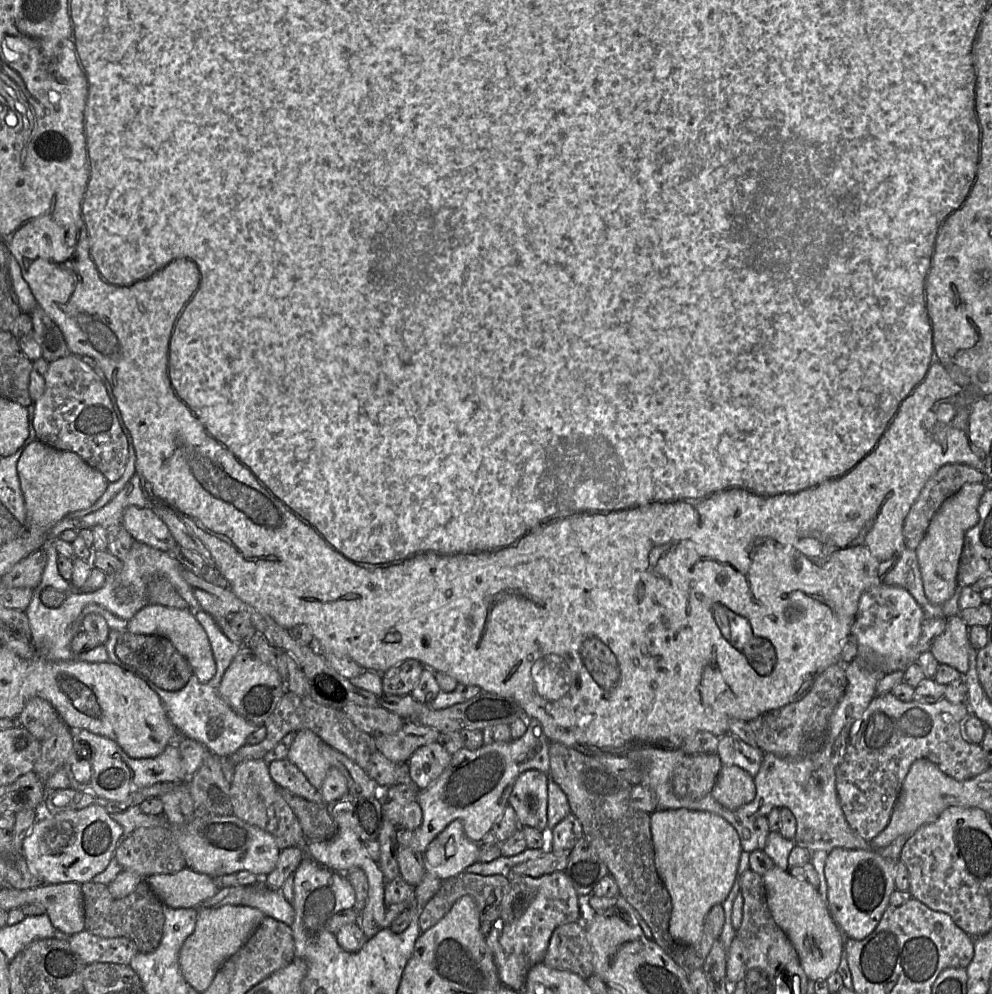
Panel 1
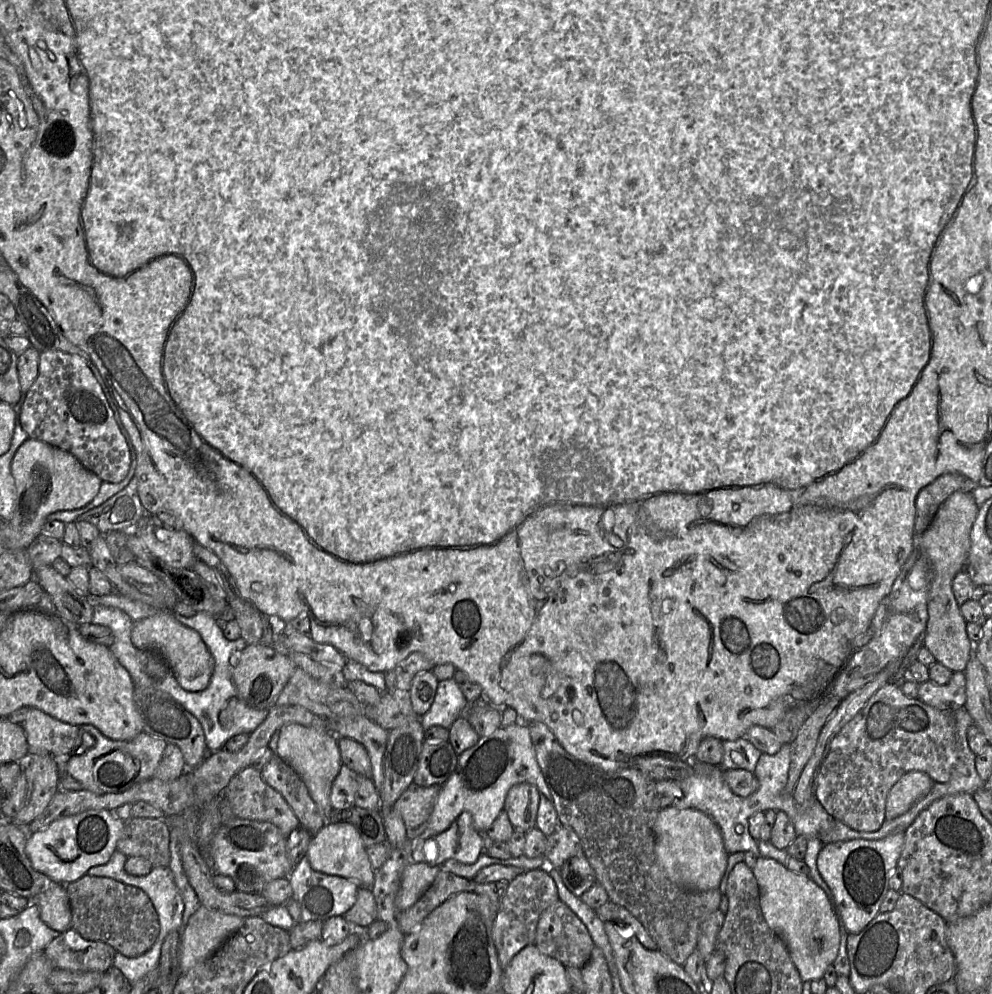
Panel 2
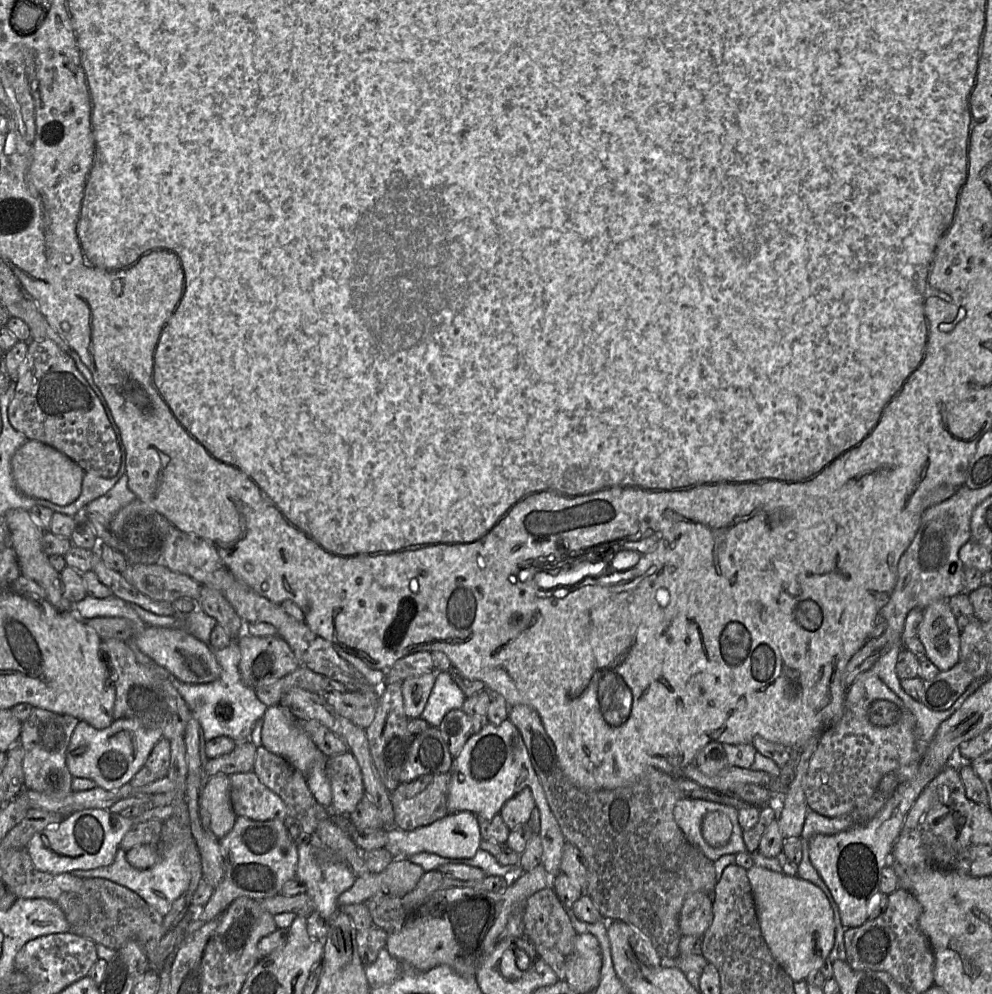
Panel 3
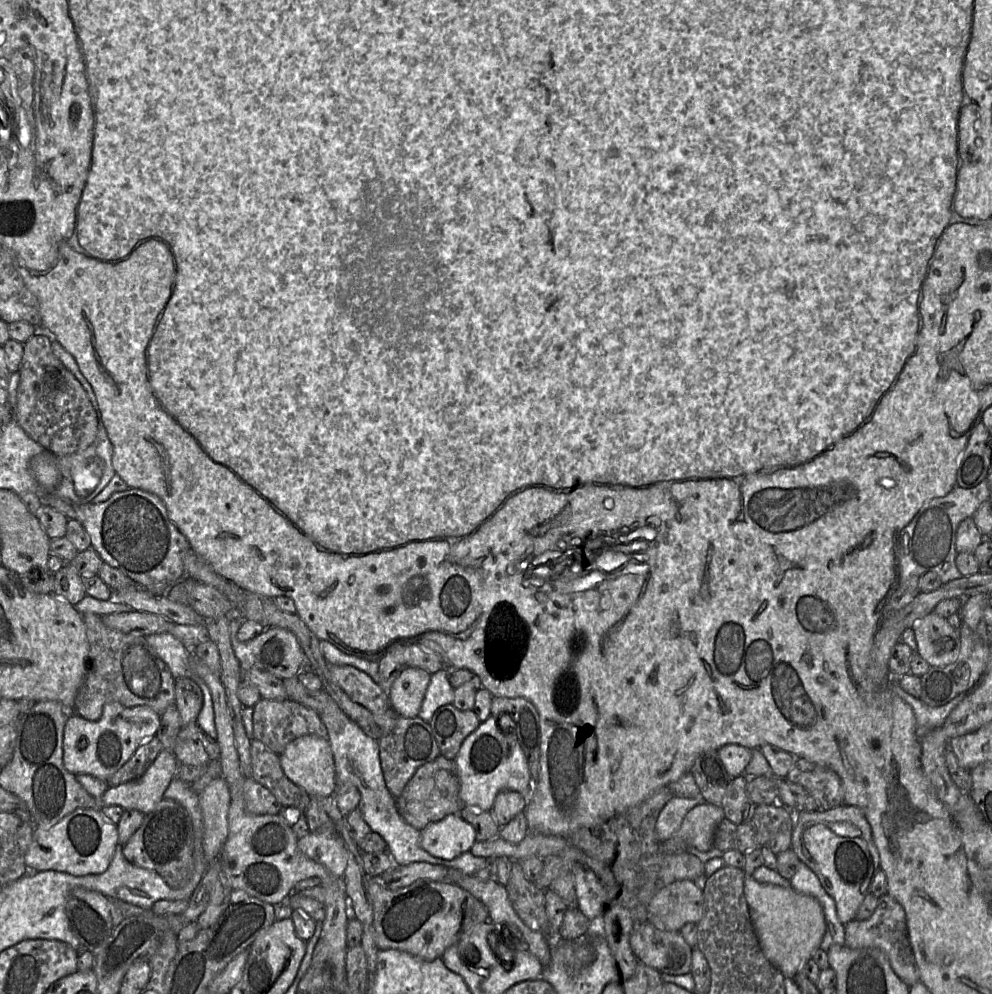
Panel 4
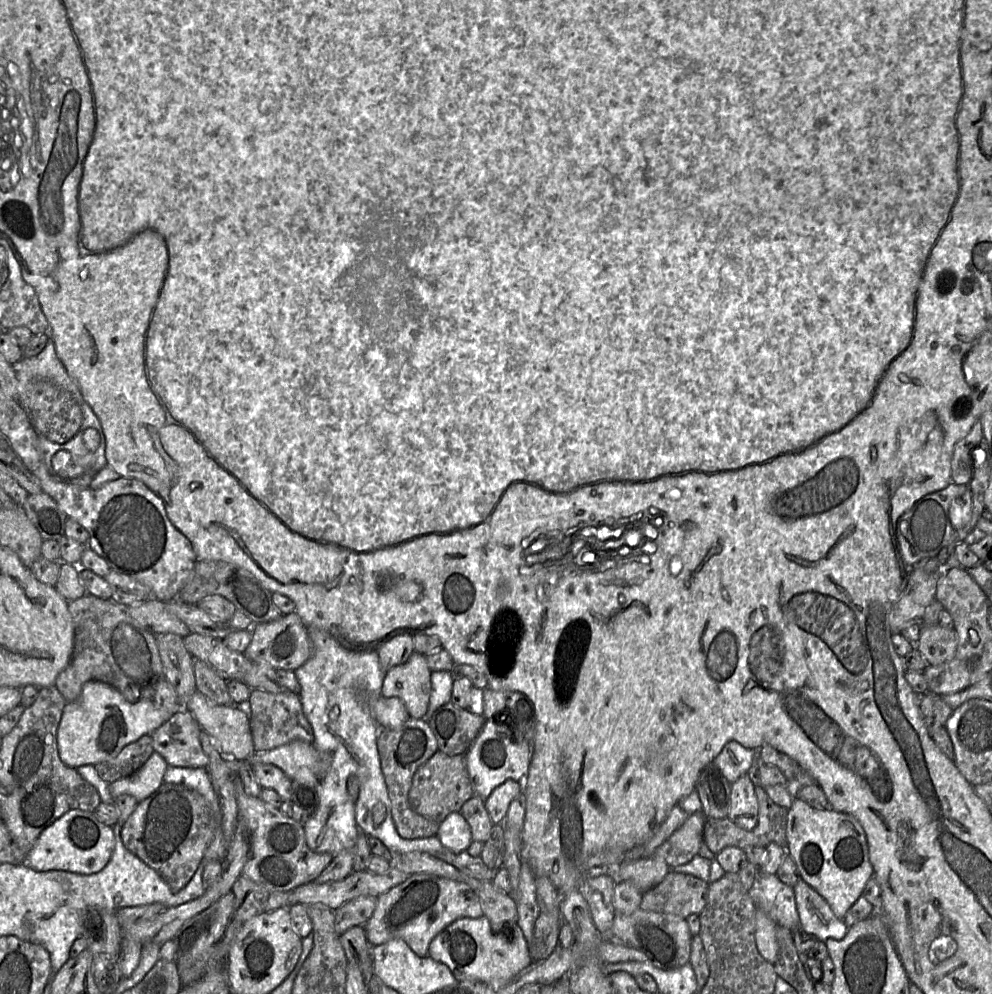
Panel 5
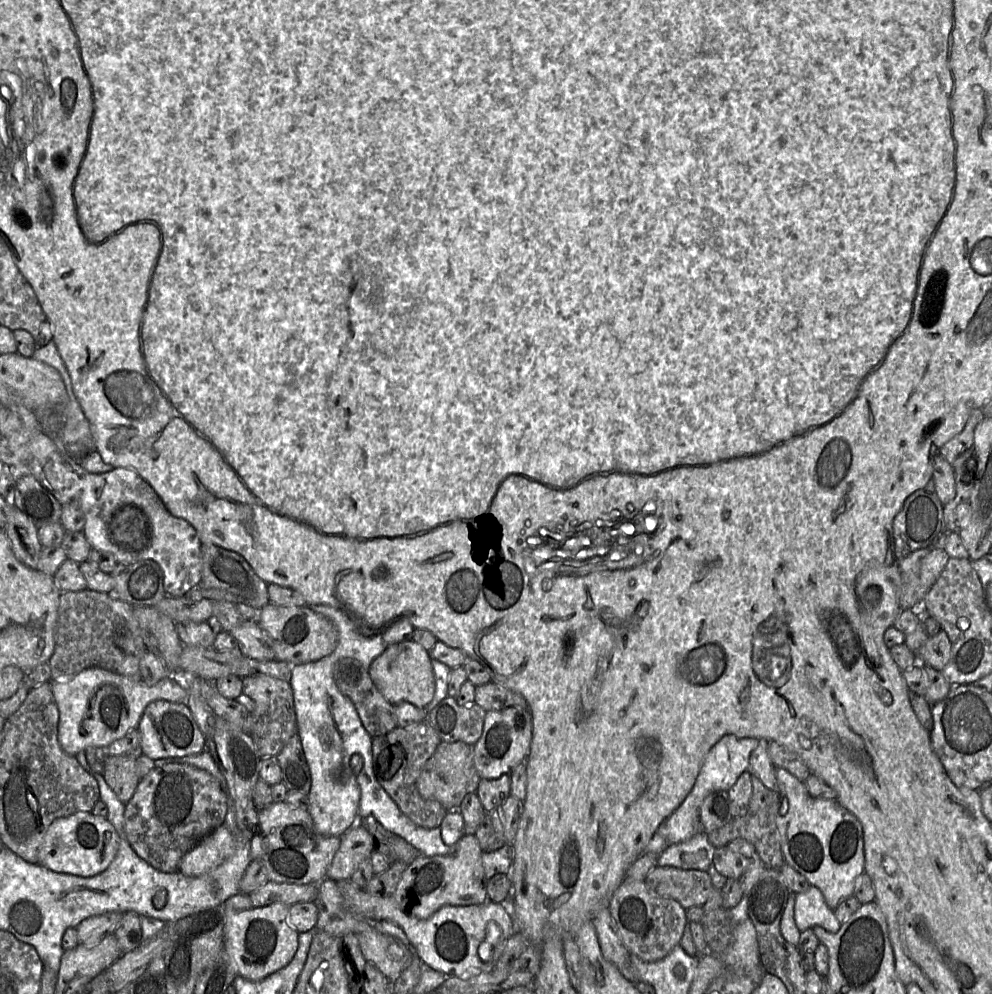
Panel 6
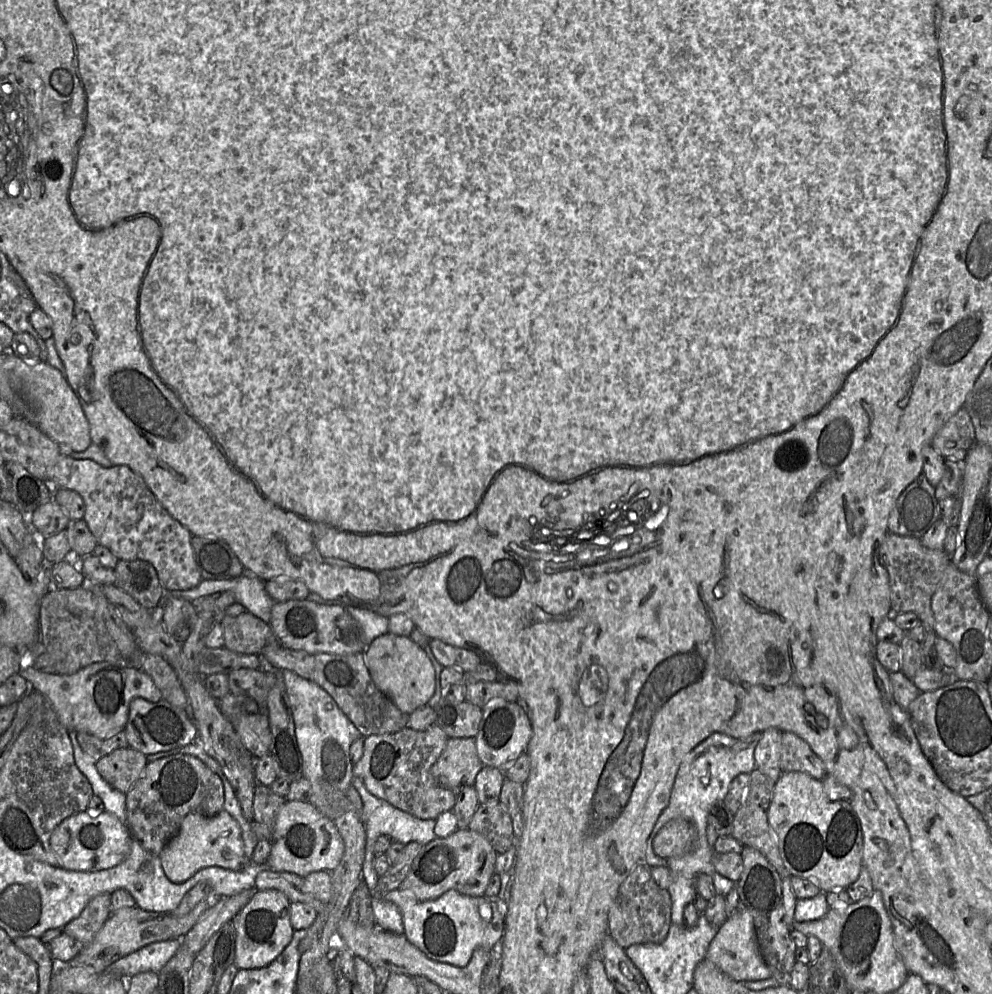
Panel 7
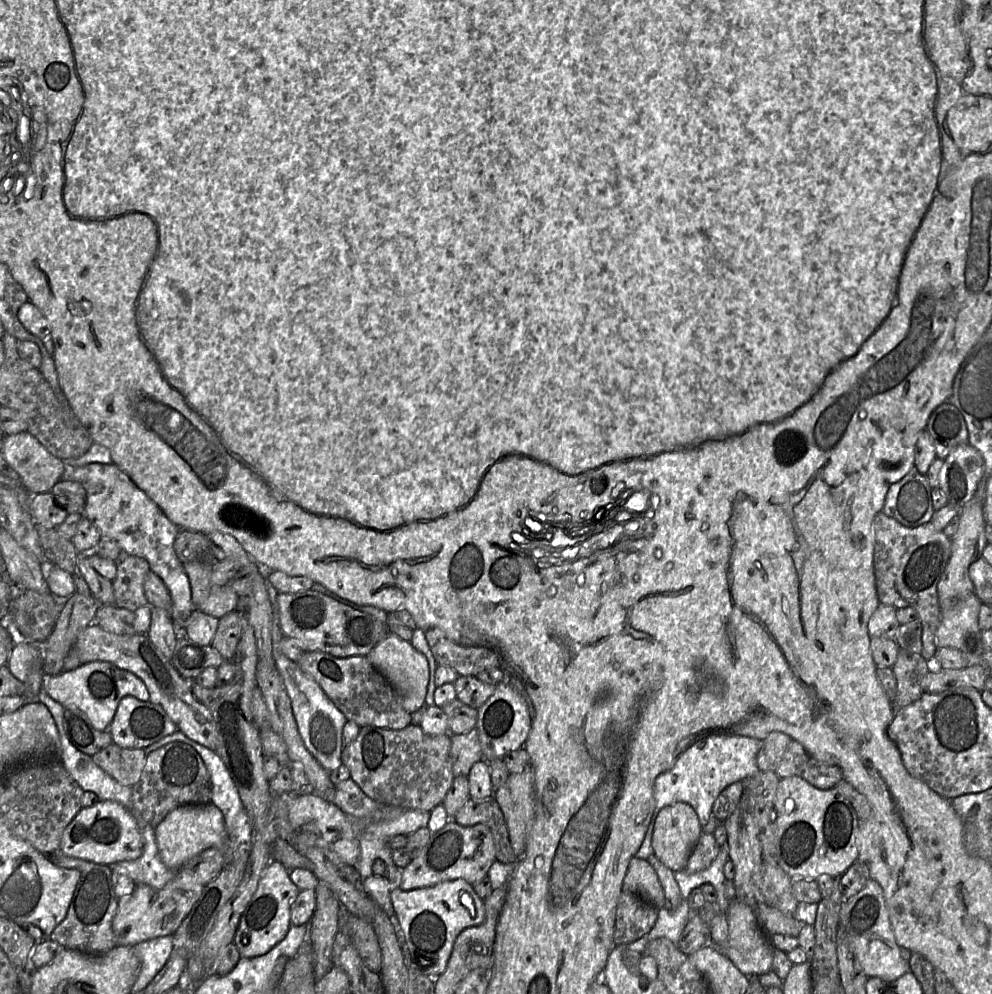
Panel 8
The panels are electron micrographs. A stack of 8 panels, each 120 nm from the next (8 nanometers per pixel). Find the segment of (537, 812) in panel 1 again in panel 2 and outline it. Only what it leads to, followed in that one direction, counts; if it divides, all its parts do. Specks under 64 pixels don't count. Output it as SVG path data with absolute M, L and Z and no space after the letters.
M518 783L507 793L503 811L508 814L515 831L528 832L536 827L540 792L529 783Z

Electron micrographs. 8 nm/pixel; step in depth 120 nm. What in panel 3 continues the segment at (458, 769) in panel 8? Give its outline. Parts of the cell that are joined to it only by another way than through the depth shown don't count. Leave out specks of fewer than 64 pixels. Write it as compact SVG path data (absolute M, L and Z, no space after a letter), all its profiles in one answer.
M451 773L426 774L409 783L400 783L391 792L394 826L414 830L449 814L447 797Z

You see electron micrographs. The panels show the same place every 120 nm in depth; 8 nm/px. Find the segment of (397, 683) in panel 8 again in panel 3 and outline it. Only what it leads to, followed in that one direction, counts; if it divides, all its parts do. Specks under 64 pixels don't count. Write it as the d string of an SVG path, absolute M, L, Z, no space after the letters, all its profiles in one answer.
M434 671L411 676L401 685L403 706L409 719L420 717L422 714L433 685L436 673Z

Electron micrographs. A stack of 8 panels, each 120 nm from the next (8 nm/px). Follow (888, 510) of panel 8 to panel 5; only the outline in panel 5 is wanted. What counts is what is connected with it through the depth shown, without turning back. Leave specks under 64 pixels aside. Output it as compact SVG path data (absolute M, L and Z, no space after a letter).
M951 482L946 488L923 496L900 516L895 533L900 557L907 568L911 569L921 560L933 557L937 557L944 565L944 571L962 567L954 554L957 533L952 527L949 508L955 498L962 496L969 489L969 484Z

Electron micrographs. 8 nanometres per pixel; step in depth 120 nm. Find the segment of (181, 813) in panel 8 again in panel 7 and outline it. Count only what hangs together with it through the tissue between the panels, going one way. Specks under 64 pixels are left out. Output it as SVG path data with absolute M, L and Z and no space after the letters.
M225 810L214 816L190 813L183 819L177 834L158 855L165 876L173 883L183 883L207 867L241 870L250 864L243 850L238 823Z

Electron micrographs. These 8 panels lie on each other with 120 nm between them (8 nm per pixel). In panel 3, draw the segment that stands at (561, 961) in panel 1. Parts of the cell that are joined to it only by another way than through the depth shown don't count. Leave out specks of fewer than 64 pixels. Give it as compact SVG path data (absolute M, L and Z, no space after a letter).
M551 886L526 899L523 915L524 936L532 944L555 949L565 958L571 954L578 934Z

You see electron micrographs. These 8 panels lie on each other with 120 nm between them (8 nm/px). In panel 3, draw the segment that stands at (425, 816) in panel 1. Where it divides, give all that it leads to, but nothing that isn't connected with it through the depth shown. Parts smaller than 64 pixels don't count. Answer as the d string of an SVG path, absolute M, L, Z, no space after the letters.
M508 719L499 725L486 722L483 728L471 736L457 757L454 758L447 797L449 813L470 811L476 816L492 819L503 805L524 788L532 792L536 808L540 812L540 829L543 855L542 864L550 878L560 873L563 847L566 843L559 823L545 796L542 784L532 766L523 738L517 727Z

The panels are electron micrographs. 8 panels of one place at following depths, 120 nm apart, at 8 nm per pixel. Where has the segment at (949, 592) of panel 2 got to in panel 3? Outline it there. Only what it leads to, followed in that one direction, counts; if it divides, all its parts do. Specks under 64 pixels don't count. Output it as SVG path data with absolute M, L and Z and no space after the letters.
M948 600L933 601L925 608L917 636L924 645L927 658L940 671L949 670L960 661L960 635L957 617L952 613Z

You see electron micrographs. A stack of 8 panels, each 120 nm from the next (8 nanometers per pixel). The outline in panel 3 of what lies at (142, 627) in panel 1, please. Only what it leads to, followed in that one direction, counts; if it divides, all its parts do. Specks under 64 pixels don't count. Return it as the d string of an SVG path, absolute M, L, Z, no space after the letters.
M147 626L137 635L135 643L141 652L181 682L206 684L217 680L220 676L220 666L210 646L184 629Z

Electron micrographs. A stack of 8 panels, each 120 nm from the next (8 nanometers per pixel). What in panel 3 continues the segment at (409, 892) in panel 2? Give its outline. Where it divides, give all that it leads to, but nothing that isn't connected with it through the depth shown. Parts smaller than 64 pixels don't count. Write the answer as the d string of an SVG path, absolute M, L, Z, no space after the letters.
M394 858L381 872L356 877L354 884L338 897L338 905L364 903L377 894L402 897L417 886L424 872L407 858Z

